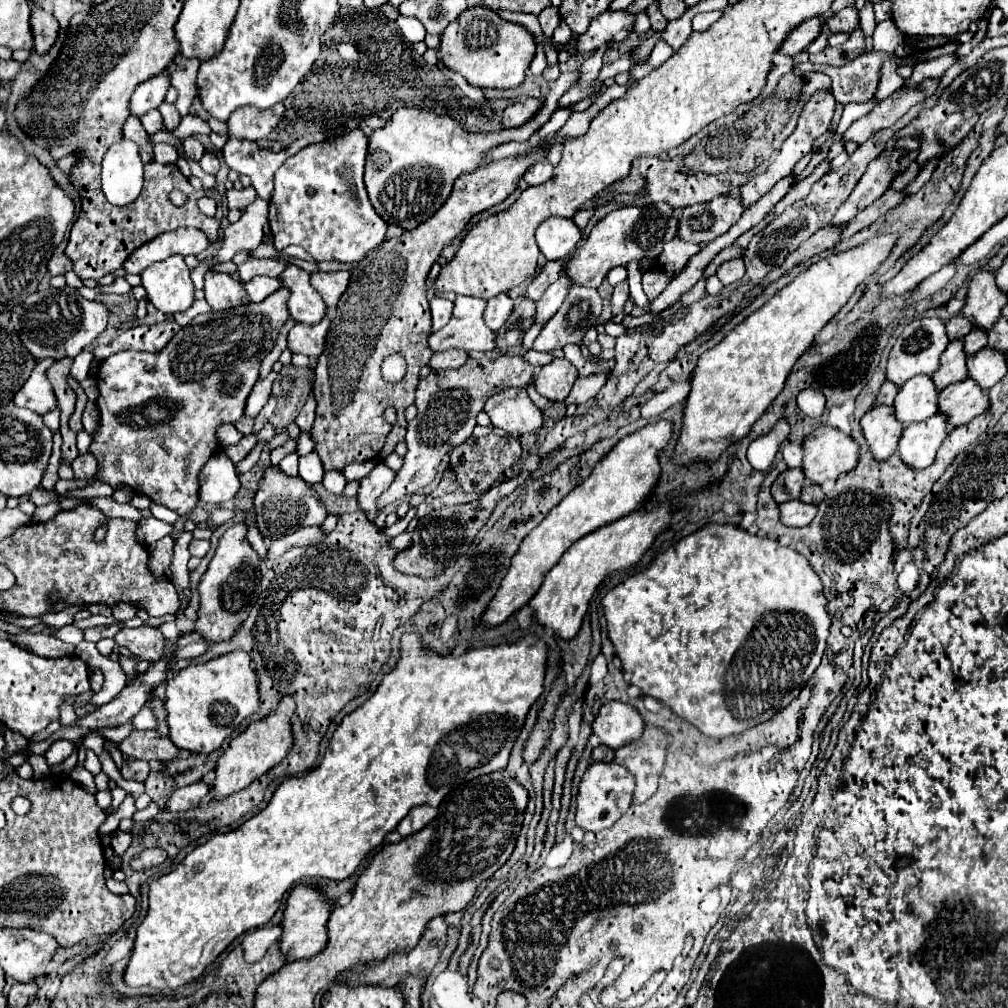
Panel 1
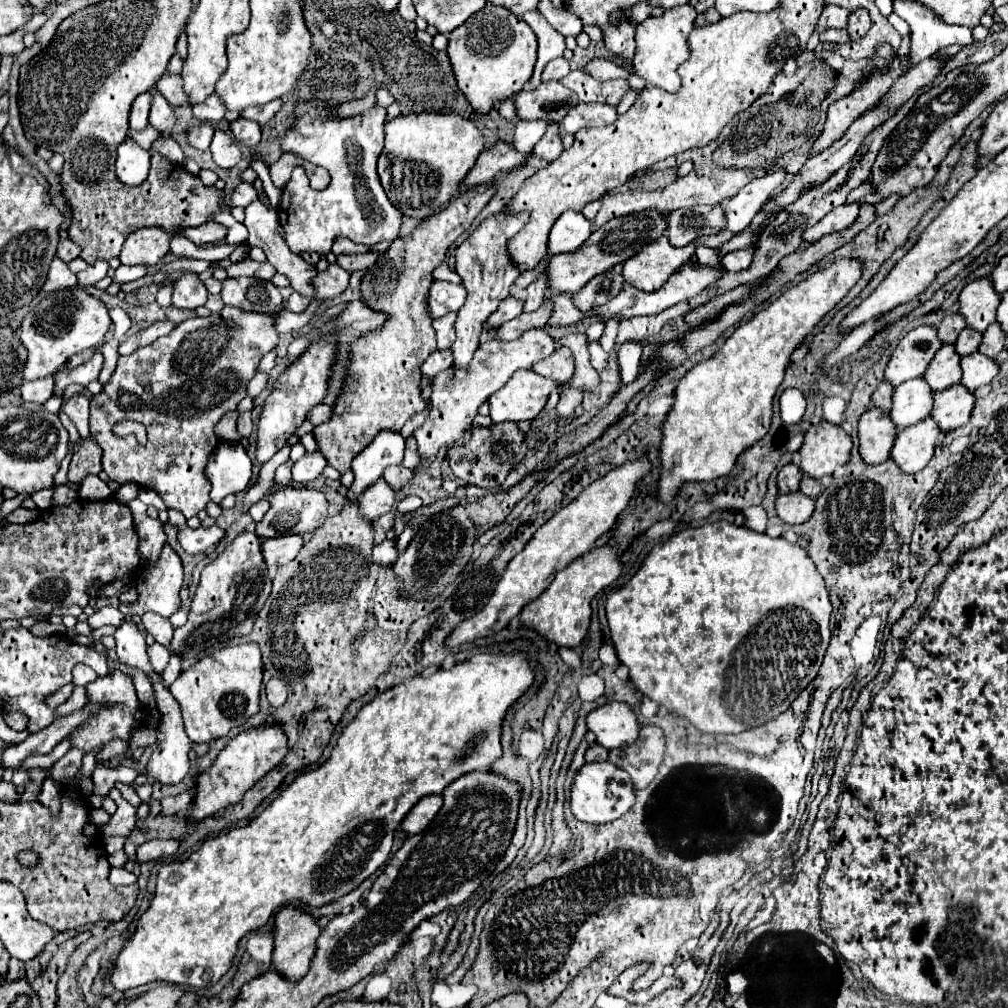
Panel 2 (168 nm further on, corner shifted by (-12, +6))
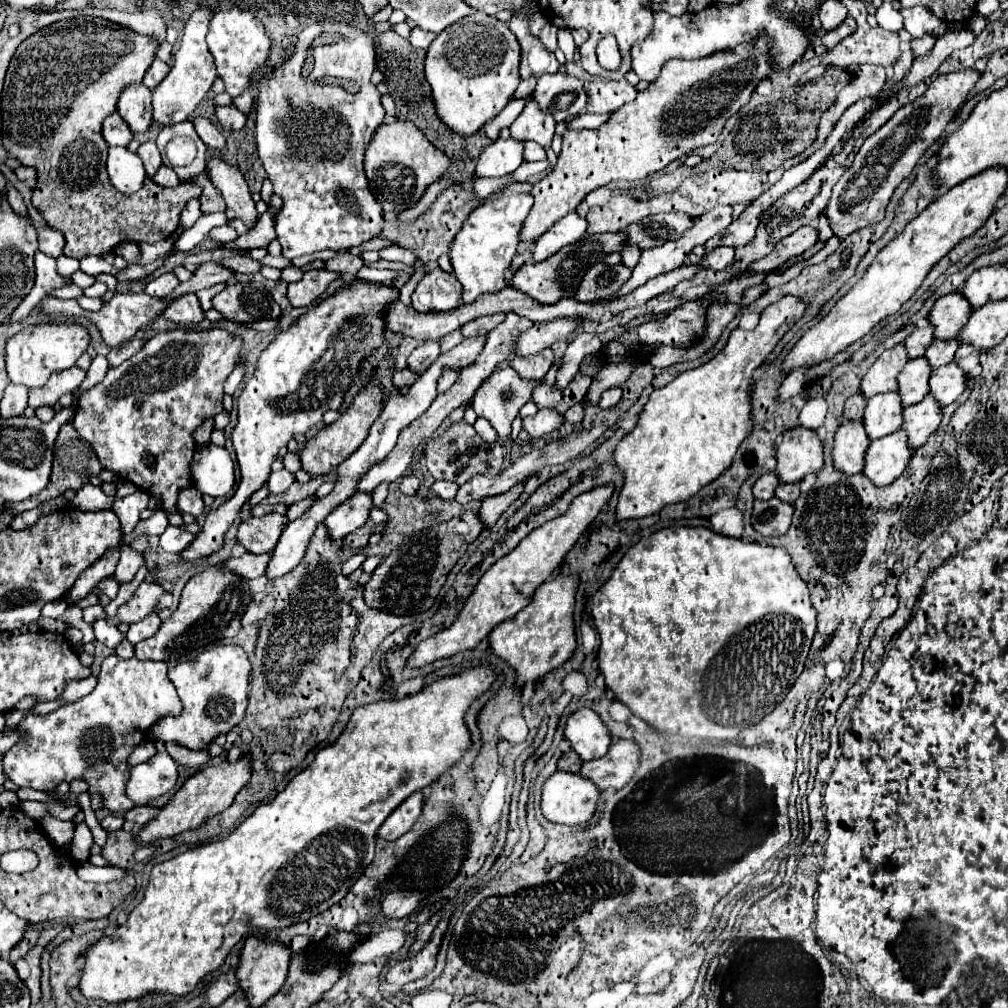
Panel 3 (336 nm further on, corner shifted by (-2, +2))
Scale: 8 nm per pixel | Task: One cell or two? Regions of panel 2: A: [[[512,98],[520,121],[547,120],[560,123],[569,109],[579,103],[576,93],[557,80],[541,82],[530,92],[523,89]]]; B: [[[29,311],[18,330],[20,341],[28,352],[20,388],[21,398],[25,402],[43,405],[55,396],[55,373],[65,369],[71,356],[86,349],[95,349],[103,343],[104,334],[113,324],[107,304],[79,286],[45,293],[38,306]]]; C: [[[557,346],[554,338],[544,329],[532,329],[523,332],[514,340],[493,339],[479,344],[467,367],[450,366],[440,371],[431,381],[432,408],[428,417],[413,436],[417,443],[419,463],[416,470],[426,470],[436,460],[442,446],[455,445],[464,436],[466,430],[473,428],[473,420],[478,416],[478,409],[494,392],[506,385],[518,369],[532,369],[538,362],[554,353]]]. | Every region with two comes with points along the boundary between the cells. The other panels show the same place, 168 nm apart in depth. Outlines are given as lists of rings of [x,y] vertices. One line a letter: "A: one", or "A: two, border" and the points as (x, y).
A: one
B: two, border (54, 374), (51, 373), (44, 377), (23, 381)
C: one

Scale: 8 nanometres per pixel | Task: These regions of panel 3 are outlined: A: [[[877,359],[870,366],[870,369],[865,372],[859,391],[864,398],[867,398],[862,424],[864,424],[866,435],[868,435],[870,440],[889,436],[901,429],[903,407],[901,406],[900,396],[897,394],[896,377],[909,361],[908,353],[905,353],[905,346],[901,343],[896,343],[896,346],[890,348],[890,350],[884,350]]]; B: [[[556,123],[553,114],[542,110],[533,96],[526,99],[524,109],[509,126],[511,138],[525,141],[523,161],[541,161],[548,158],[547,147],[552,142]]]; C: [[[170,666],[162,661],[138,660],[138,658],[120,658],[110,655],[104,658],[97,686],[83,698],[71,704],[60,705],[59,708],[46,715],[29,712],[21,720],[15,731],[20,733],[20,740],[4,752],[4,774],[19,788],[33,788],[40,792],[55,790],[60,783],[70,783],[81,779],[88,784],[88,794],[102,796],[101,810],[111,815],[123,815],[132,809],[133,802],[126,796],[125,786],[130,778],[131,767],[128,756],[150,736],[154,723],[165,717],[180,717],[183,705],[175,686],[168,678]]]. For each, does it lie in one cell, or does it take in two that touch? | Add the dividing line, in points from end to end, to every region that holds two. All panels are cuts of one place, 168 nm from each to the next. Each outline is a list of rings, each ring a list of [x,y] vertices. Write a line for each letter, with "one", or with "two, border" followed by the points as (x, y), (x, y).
A: two, border (896, 391), (876, 393), (867, 399)
B: two, border (524, 140), (533, 139), (546, 150)
C: one

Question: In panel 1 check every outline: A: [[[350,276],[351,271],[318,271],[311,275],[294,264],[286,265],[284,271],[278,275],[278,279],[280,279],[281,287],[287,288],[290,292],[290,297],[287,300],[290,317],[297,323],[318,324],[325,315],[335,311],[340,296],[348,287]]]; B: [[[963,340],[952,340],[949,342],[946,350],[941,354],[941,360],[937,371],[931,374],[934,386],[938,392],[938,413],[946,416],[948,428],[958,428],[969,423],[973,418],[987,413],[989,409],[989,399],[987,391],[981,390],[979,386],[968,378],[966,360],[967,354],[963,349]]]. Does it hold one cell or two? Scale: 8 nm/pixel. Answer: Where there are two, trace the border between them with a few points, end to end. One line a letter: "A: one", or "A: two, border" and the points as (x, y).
A: two, border (311, 275), (308, 281), (317, 291), (328, 312)
B: two, border (968, 378), (951, 383), (939, 390)

